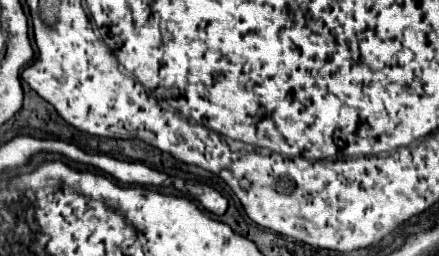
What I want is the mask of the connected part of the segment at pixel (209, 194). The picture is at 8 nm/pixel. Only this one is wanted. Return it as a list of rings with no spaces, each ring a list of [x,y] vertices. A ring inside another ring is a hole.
[[[204,186],[204,192],[198,196],[198,202],[202,204],[202,208],[206,208],[208,212],[212,212],[216,216],[222,216],[228,208],[226,198],[220,192],[216,192],[212,186]]]

